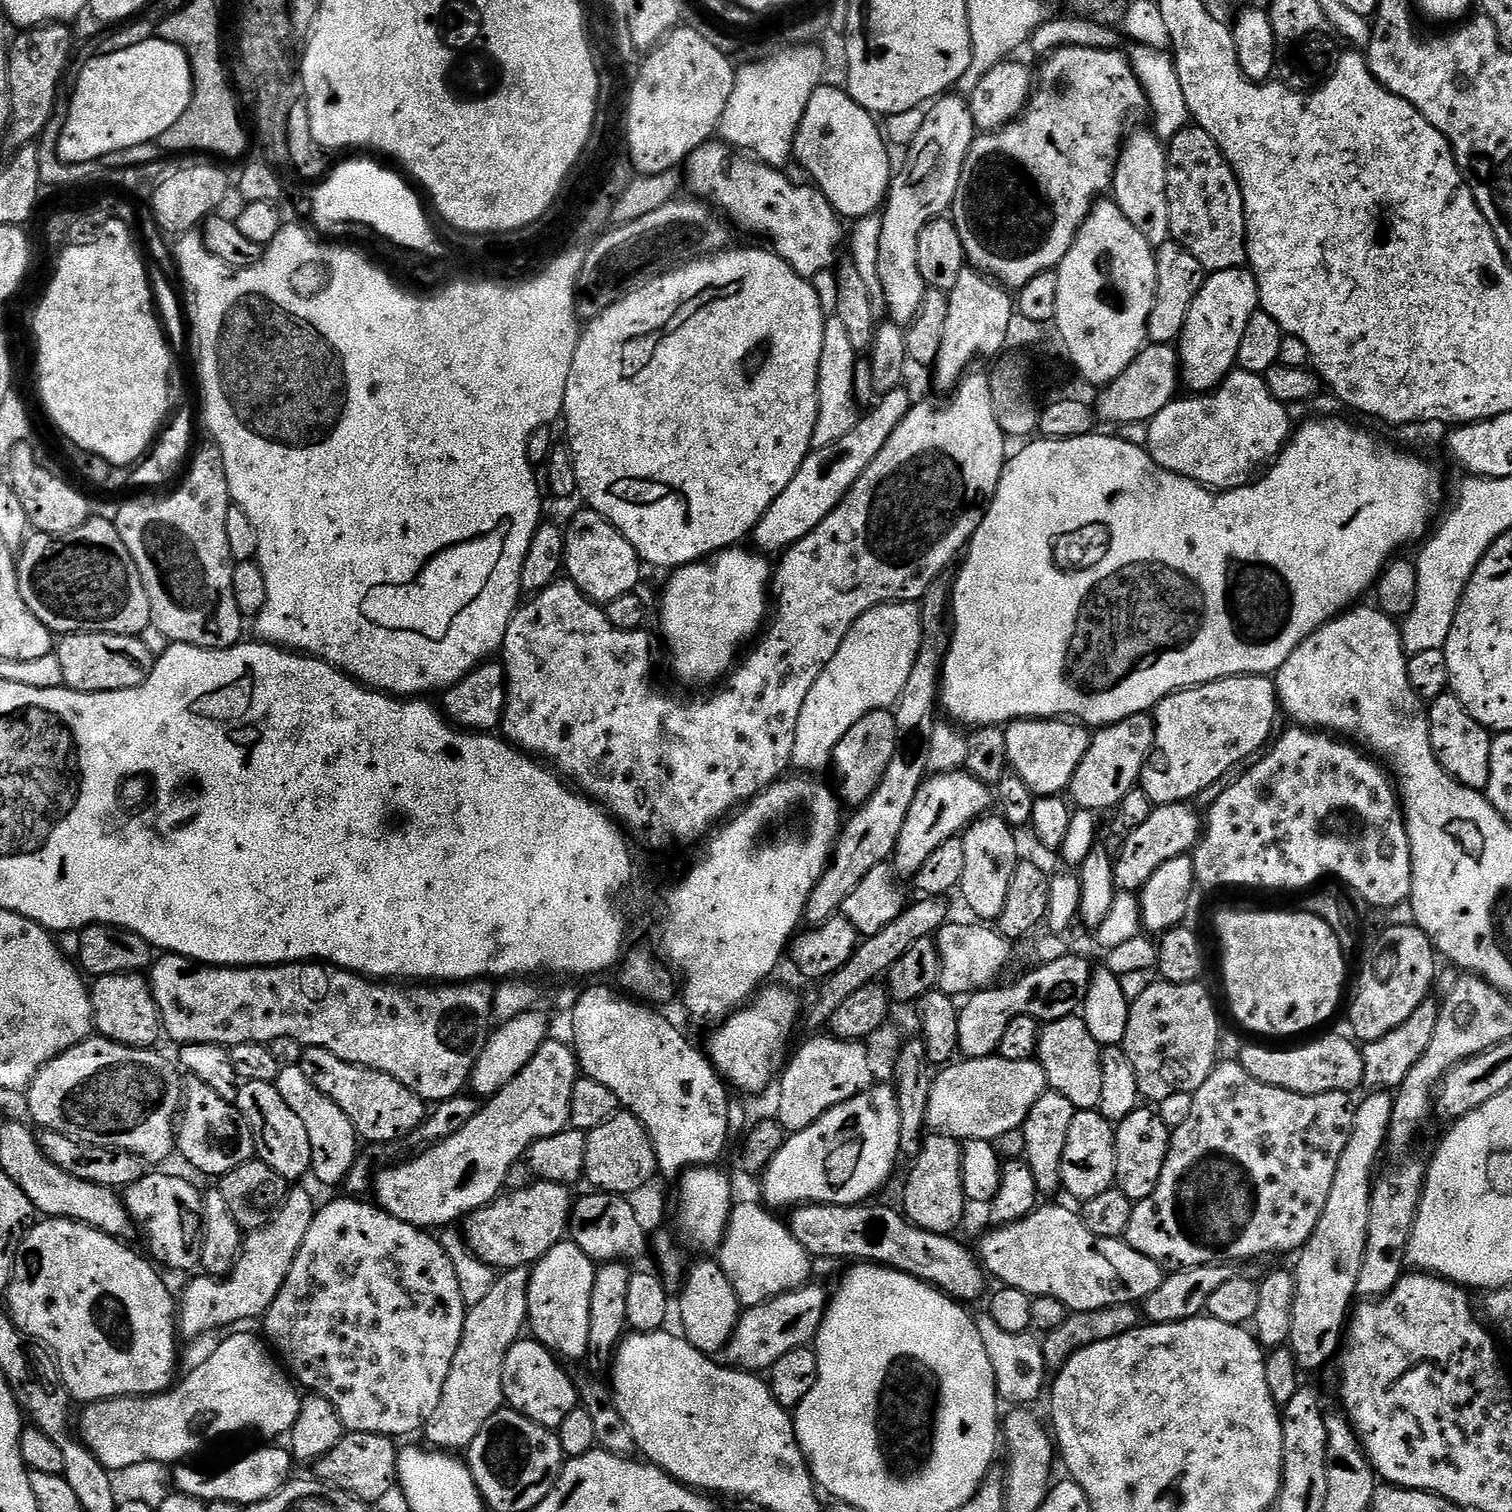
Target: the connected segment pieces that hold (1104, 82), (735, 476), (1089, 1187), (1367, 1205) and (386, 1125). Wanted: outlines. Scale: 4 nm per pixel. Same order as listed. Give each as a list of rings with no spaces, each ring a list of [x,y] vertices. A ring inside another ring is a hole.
[[[1059,48],[1041,64],[1044,65],[1041,66],[1040,72],[1038,68],[1032,94],[1028,98],[1028,107],[1005,128],[1001,128],[998,132],[985,132],[977,135],[972,141],[962,170],[962,182],[958,182],[958,194],[950,209],[950,219],[962,238],[967,263],[976,271],[984,273],[985,276],[999,282],[1009,290],[1022,289],[1030,282],[1030,278],[1059,268],[1062,258],[1066,258],[1070,246],[1076,240],[1082,222],[1086,222],[1086,218],[1092,212],[1093,204],[1112,187],[1116,163],[1120,161],[1120,150],[1126,139],[1126,129],[1129,127],[1127,126],[1128,115],[1131,112],[1145,111],[1148,108],[1148,96],[1144,92],[1144,87],[1138,82],[1132,64],[1123,51],[1111,48],[1106,50]]]
[[[740,248],[717,252],[716,255],[699,260],[690,260],[687,264],[679,265],[672,269],[671,272],[664,273],[656,280],[651,280],[646,286],[642,286],[634,294],[614,302],[605,312],[599,316],[593,316],[587,321],[586,327],[581,331],[580,341],[574,350],[574,366],[570,366],[570,382],[566,382],[566,398],[564,399],[564,410],[562,413],[562,424],[568,427],[568,441],[566,447],[572,453],[574,470],[578,474],[578,486],[580,487],[579,495],[584,496],[583,503],[589,508],[593,508],[602,518],[606,518],[618,529],[622,535],[634,546],[636,553],[640,555],[641,561],[645,565],[653,564],[656,568],[668,568],[675,570],[685,568],[687,564],[697,563],[705,558],[711,558],[717,552],[723,552],[733,546],[739,545],[740,540],[749,535],[756,523],[766,514],[768,507],[790,486],[790,478],[798,474],[802,462],[808,457],[809,452],[813,451],[812,439],[814,438],[814,428],[818,422],[818,370],[822,362],[822,334],[826,323],[826,315],[819,304],[818,294],[812,285],[811,279],[799,276],[790,265],[777,256],[775,251],[764,248]]]
[[[1098,1110],[1077,1111],[1066,1136],[1062,1174],[1063,1191],[1069,1192],[1077,1202],[1098,1198],[1116,1182],[1116,1130],[1114,1125]]]
[[[1378,1090],[1369,1100],[1359,1101],[1354,1114],[1354,1130],[1350,1142],[1346,1142],[1346,1150],[1342,1150],[1342,1158],[1338,1162],[1338,1174],[1334,1176],[1334,1187],[1330,1190],[1330,1199],[1322,1218],[1318,1218],[1318,1226],[1314,1234],[1304,1243],[1298,1253],[1294,1275],[1296,1277],[1296,1297],[1294,1298],[1294,1314],[1290,1330],[1290,1347],[1296,1355],[1296,1366],[1305,1373],[1320,1368],[1323,1364],[1333,1363],[1334,1357],[1342,1348],[1342,1333],[1350,1319],[1354,1303],[1357,1299],[1356,1287],[1358,1276],[1362,1274],[1362,1260],[1366,1254],[1366,1238],[1370,1230],[1370,1214],[1372,1213],[1372,1189],[1374,1175],[1372,1171],[1384,1152],[1384,1143],[1389,1143],[1392,1132],[1392,1115],[1395,1099],[1387,1091]]]
[[[305,1047],[299,1064],[302,1074],[330,1098],[350,1118],[361,1141],[372,1144],[392,1144],[395,1140],[411,1137],[424,1123],[430,1112],[429,1105],[421,1096],[414,1094],[402,1082],[382,1074],[378,1070],[363,1068],[350,1062],[342,1062],[338,1054],[330,1054],[325,1048]]]

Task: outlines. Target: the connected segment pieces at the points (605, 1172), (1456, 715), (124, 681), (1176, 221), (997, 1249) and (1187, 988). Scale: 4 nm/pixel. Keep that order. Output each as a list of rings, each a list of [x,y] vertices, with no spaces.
[[[621,1111],[620,1115],[606,1122],[606,1126],[598,1126],[587,1133],[587,1138],[584,1176],[596,1187],[593,1189],[627,1197],[629,1193],[657,1179],[656,1148],[640,1119],[631,1112]]]
[[[1452,691],[1443,692],[1438,699],[1427,705],[1430,722],[1430,746],[1434,750],[1434,758],[1463,788],[1472,788],[1476,792],[1484,792],[1490,782],[1490,750],[1493,733],[1481,726],[1477,720],[1458,702]]]
[[[74,632],[59,637],[54,654],[62,665],[63,687],[72,688],[75,692],[113,692],[114,690],[130,690],[139,688],[152,673],[154,657],[141,642],[139,636],[119,636],[105,632]]]
[[[1189,126],[1183,128],[1167,145],[1168,165],[1166,166],[1166,202],[1170,202],[1170,237],[1182,245],[1211,274],[1245,267],[1248,258],[1248,235],[1246,234],[1246,214],[1242,202],[1242,190],[1234,170],[1226,162],[1218,142],[1206,134],[1206,130]]]
[[[1037,1207],[1036,1211],[1017,1224],[1000,1226],[992,1232],[978,1247],[978,1259],[984,1271],[993,1281],[1001,1280],[1001,1285],[1022,1290],[1033,1298],[1045,1296],[1058,1298],[1072,1312],[1093,1312],[1103,1308],[1113,1308],[1119,1304],[1139,1305],[1150,1298],[1154,1290],[1162,1286],[1166,1272],[1161,1264],[1138,1254],[1121,1238],[1102,1238],[1086,1230],[1083,1219],[1068,1208]]]
[[[1161,979],[1150,985],[1128,1010],[1128,1034],[1122,1045],[1138,1074],[1141,1097],[1148,1100],[1168,1100],[1171,1096],[1191,1094],[1210,1078],[1218,1063],[1216,1055],[1220,1052],[1220,1016],[1212,996],[1203,988],[1203,983],[1171,984]]]

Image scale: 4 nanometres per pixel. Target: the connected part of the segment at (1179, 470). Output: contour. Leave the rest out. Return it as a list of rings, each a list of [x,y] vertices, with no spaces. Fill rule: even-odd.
[[[1233,370],[1211,392],[1192,394],[1187,398],[1189,400],[1173,400],[1170,406],[1166,406],[1166,410],[1162,410],[1162,414],[1148,421],[1146,451],[1159,468],[1170,470],[1175,476],[1183,476],[1185,480],[1193,480],[1209,490],[1243,488],[1283,452],[1294,428],[1294,424],[1288,421],[1289,409],[1281,400],[1276,400],[1274,394],[1270,394],[1263,375],[1255,372]]]

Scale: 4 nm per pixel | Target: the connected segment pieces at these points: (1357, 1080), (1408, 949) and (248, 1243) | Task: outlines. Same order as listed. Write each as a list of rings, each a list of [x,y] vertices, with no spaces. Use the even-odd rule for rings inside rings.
[[[1324,1036],[1313,1044],[1304,1044],[1301,1048],[1263,1048],[1260,1044],[1252,1044],[1244,1048],[1238,1055],[1238,1063],[1250,1074],[1250,1078],[1258,1078],[1258,1082],[1266,1082],[1266,1086],[1278,1086],[1282,1090],[1290,1090],[1294,1094],[1330,1094],[1331,1092],[1355,1093],[1356,1087],[1364,1084],[1364,1053],[1355,1039],[1347,1040],[1344,1036]]]
[[[1415,924],[1385,929],[1364,968],[1364,981],[1357,986],[1356,1001],[1352,1004],[1352,1028],[1356,1031],[1355,1039],[1360,1042],[1390,1034],[1433,995],[1438,953],[1432,947],[1432,939]]]
[[[296,1186],[289,1191],[284,1200],[284,1207],[264,1228],[258,1228],[247,1233],[240,1249],[240,1256],[229,1276],[217,1278],[207,1274],[197,1275],[184,1288],[184,1297],[178,1300],[178,1332],[181,1337],[192,1340],[203,1332],[216,1332],[219,1328],[231,1329],[240,1326],[243,1320],[259,1321],[268,1307],[278,1298],[278,1290],[286,1282],[286,1274],[290,1274],[290,1266],[294,1266],[294,1258],[302,1246],[302,1238],[306,1238],[306,1230],[310,1230],[310,1222],[316,1217],[318,1204],[312,1201],[312,1196],[306,1189]]]

